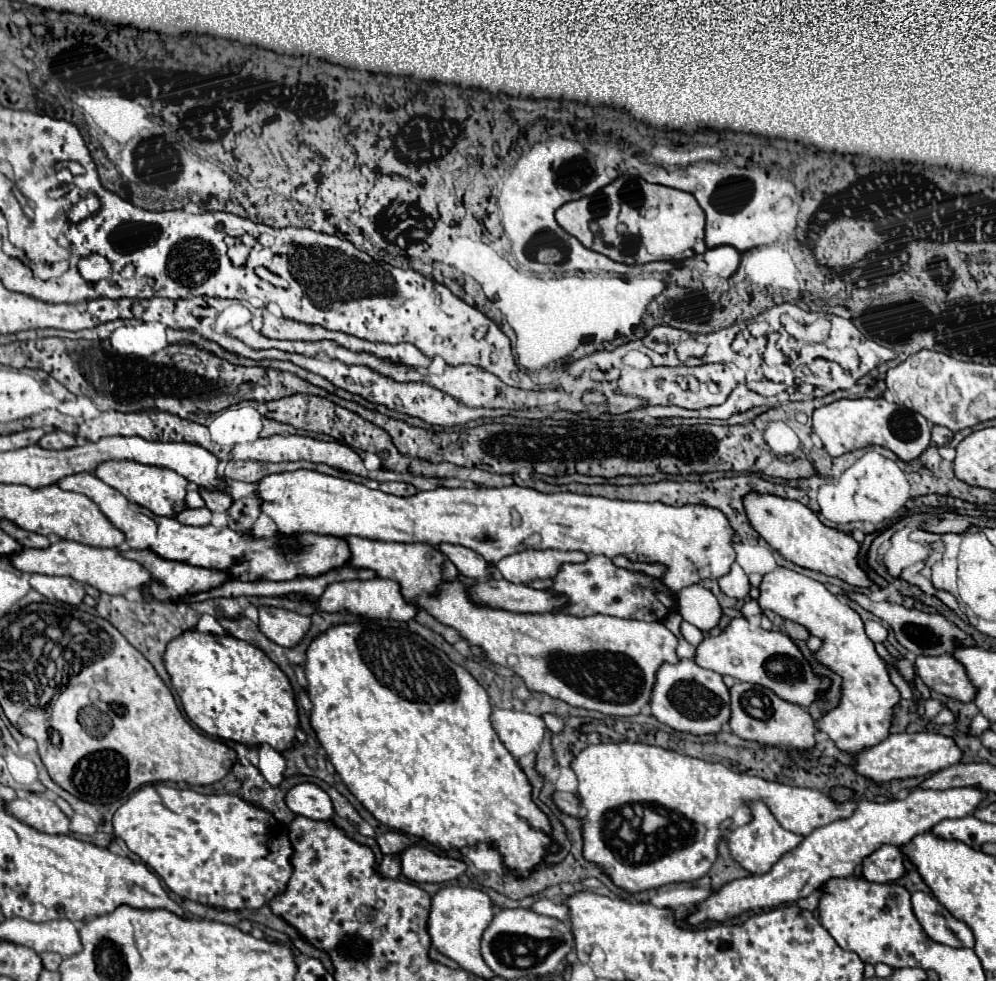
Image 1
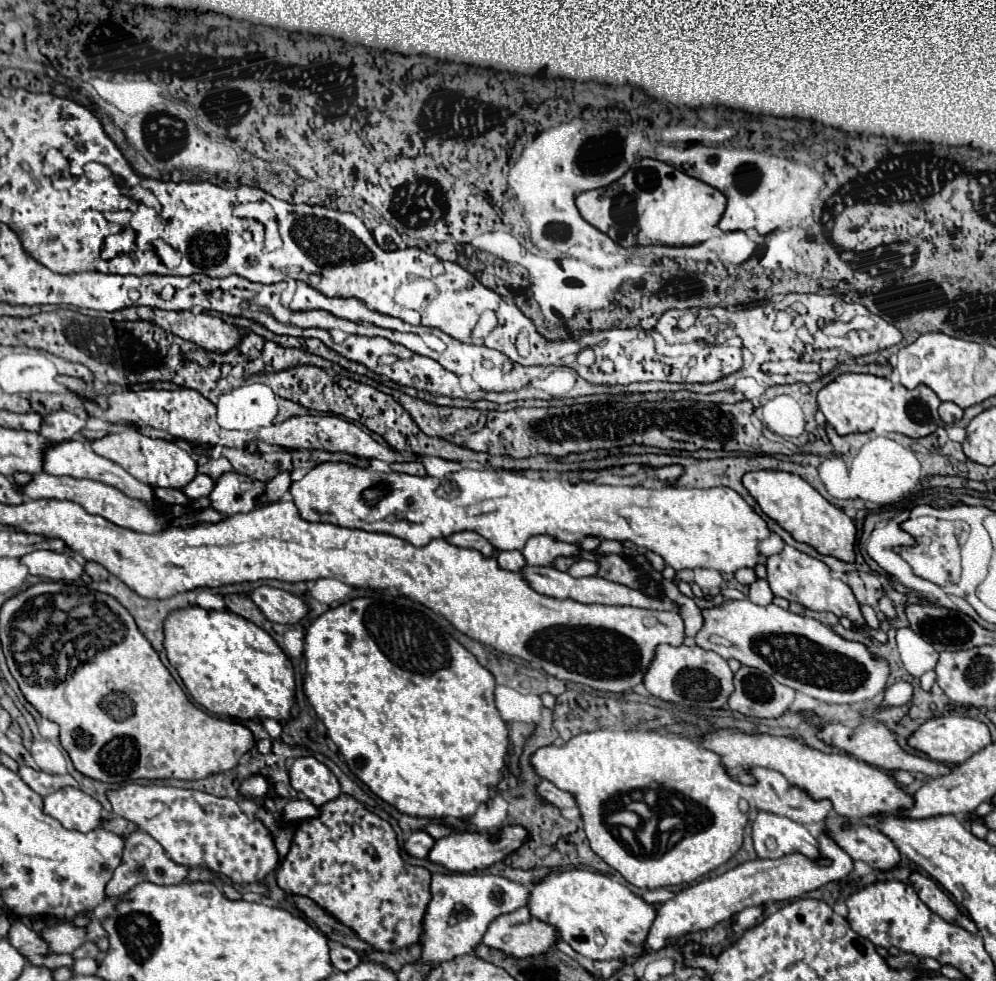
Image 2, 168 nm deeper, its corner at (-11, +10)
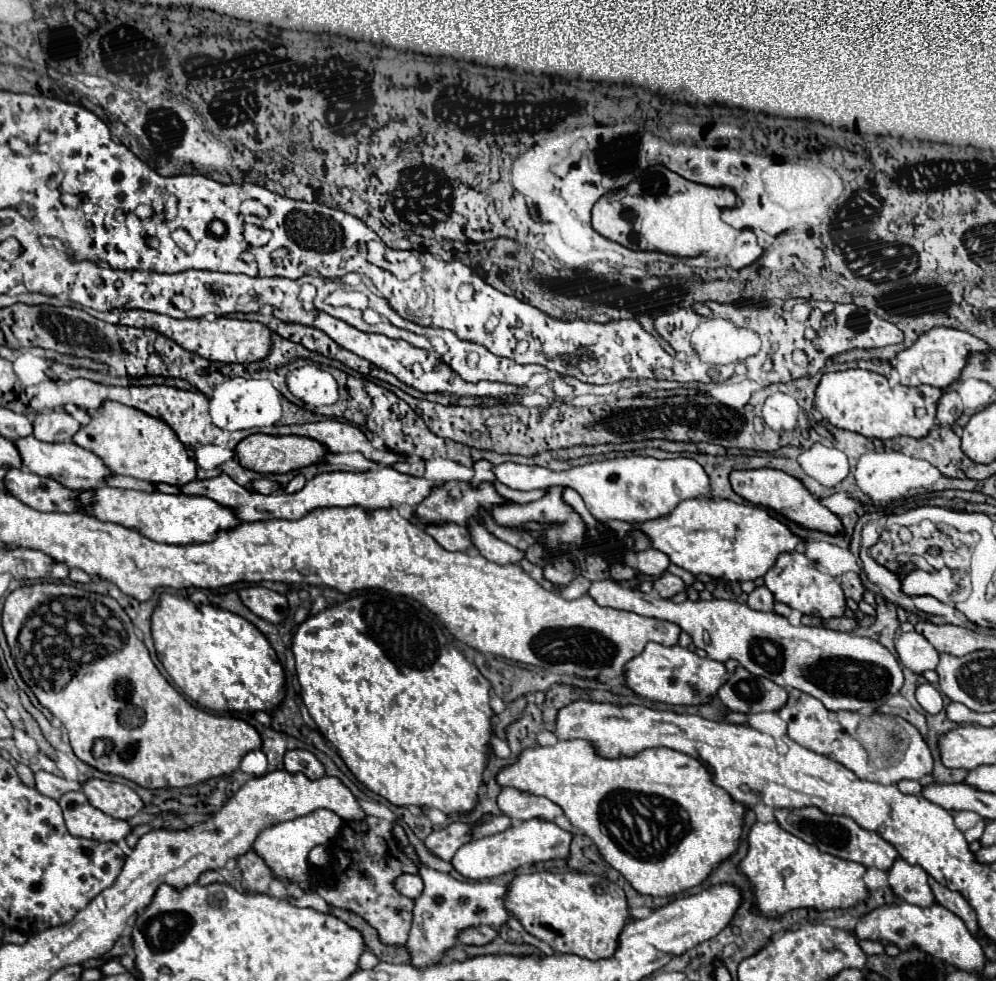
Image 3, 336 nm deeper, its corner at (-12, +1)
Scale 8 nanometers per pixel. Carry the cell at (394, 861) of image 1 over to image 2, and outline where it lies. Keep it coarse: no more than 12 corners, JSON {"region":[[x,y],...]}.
{"region":[[414,831],[404,841],[410,857],[424,859],[434,839],[424,831]]}

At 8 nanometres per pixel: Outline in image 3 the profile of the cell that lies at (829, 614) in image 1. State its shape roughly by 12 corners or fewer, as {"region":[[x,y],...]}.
{"region":[[801,552],[781,554],[765,586],[803,614],[835,618],[845,594]]}

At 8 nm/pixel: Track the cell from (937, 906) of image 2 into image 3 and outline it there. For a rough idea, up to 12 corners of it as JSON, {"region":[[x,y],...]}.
{"region":[[897,858],[887,870],[891,890],[905,902],[931,906],[929,874]]}

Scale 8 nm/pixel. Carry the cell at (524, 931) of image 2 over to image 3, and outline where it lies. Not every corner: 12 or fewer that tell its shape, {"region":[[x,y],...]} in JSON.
{"region":[[471,926],[459,932],[461,944],[483,946],[497,936],[491,926]]}

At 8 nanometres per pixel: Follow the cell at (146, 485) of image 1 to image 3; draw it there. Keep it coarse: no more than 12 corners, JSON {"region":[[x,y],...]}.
{"region":[[105,400],[73,442],[113,474],[183,486],[195,460],[167,422]]}

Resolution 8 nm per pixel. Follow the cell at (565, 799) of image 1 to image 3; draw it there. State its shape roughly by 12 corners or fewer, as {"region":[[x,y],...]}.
{"region":[[503,788],[499,810],[511,826],[541,816],[573,832],[563,810],[543,796]]}

